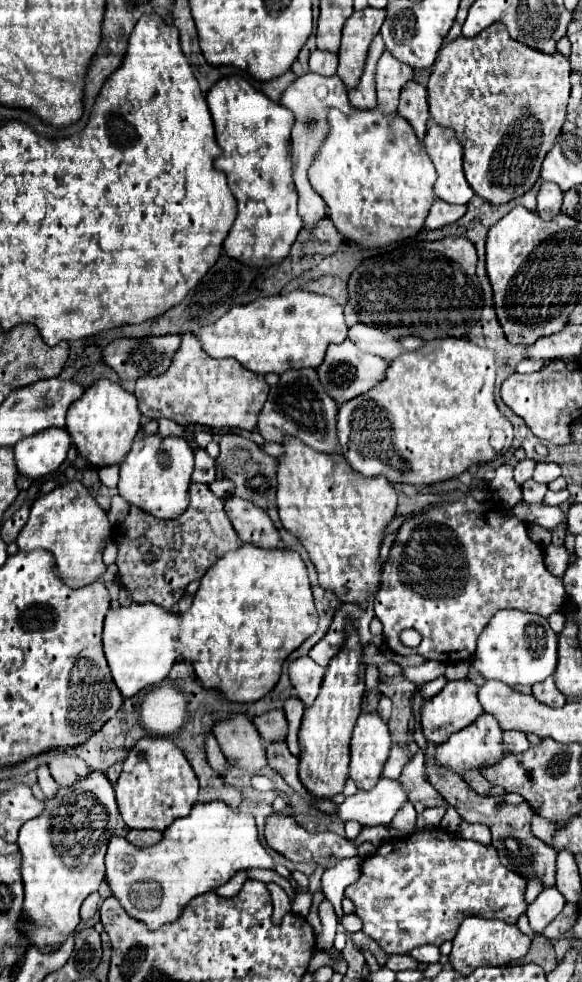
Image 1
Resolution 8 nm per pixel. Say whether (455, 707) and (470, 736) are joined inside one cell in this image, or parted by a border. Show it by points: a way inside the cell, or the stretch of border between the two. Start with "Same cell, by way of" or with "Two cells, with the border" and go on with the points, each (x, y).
Two cells, with the border (435, 745), (444, 743), (457, 731), (470, 727), (485, 713)

